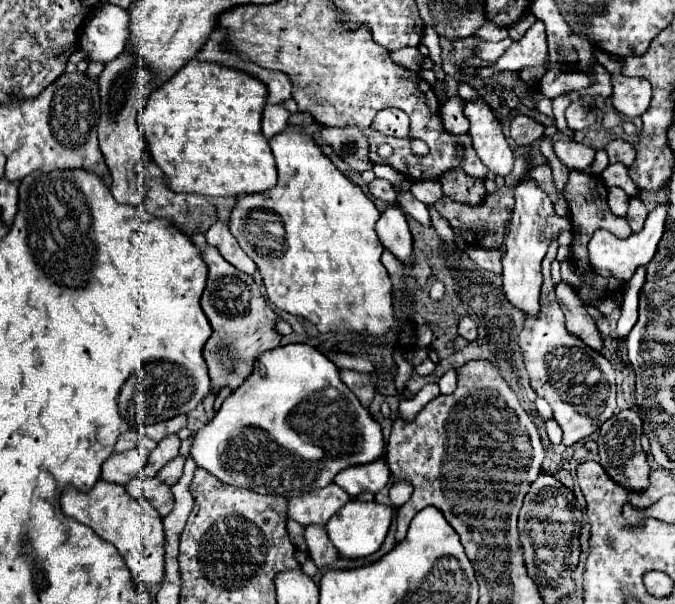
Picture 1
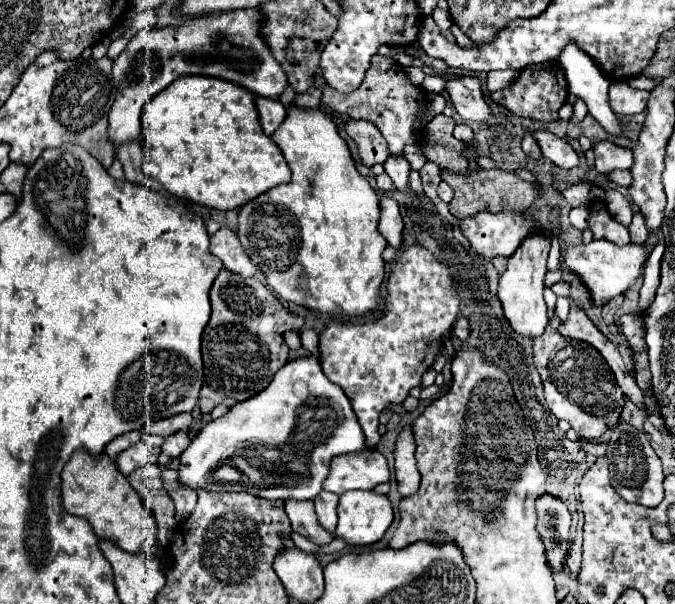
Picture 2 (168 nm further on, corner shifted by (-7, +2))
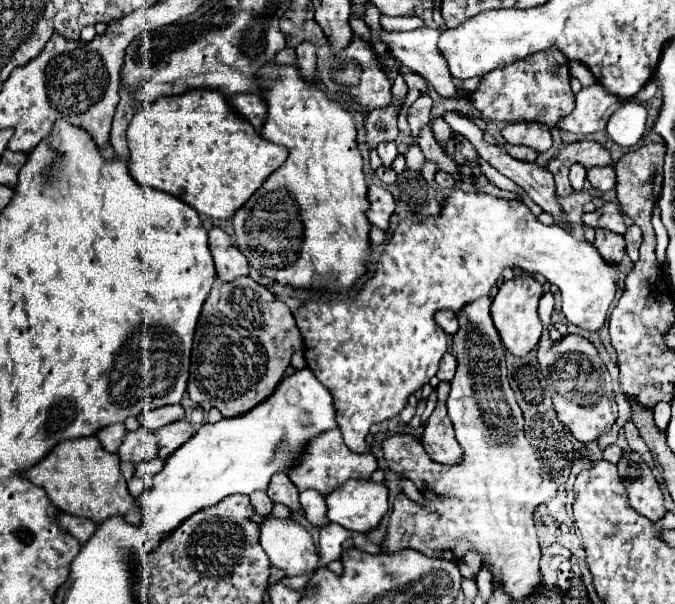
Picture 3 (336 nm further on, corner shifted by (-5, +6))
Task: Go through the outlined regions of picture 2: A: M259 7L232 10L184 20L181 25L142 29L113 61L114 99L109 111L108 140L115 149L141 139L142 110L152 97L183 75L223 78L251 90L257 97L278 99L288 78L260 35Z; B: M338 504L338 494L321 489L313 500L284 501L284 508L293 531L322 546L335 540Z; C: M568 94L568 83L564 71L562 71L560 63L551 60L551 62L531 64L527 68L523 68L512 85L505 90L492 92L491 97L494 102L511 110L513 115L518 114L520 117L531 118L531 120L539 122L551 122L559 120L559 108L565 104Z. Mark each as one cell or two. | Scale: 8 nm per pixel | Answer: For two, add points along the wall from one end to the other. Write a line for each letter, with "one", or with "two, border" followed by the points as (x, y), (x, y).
A: one
B: two, border (313, 500), (317, 521), (334, 535)
C: one

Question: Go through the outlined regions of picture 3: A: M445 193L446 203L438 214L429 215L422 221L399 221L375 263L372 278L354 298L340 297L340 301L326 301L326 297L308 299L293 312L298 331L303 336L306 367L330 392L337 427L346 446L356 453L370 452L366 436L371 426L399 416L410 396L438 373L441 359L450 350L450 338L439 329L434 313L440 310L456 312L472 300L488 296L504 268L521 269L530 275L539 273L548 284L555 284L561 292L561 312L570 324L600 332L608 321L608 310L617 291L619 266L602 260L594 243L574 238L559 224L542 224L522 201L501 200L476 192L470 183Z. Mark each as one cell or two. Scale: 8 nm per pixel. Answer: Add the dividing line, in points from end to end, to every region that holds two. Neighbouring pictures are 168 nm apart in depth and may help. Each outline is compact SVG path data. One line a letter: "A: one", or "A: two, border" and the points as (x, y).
A: one

